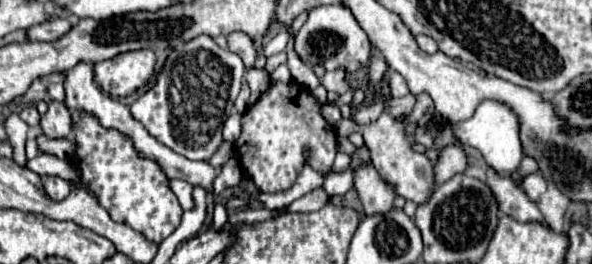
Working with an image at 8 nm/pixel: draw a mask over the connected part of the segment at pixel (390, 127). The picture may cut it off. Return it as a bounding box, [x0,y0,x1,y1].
[334,111,435,205]

